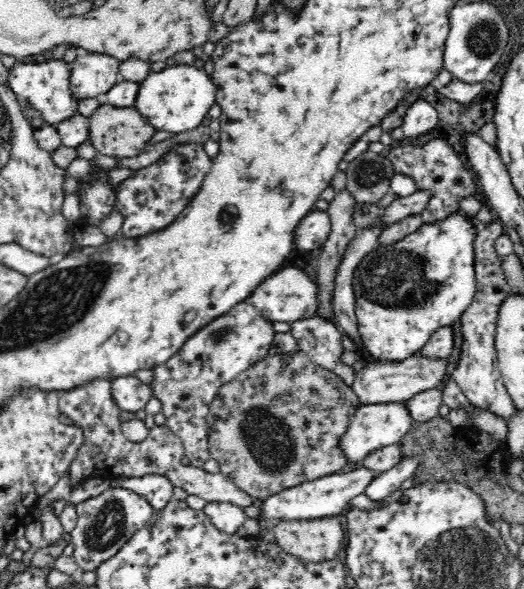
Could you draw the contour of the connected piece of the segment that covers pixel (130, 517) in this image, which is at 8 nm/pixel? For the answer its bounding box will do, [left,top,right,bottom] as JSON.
[71,486,154,570]

